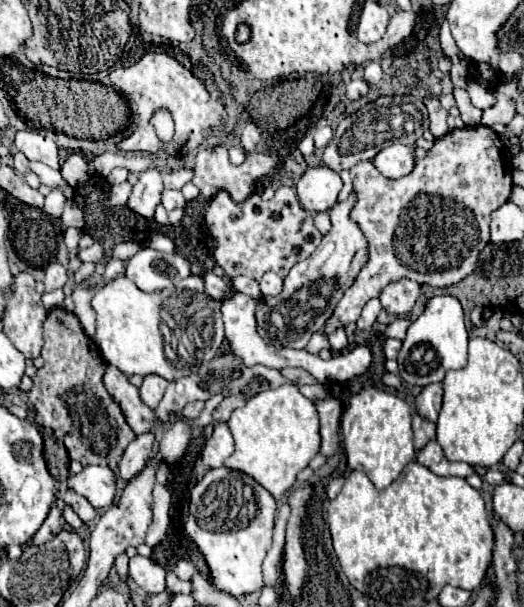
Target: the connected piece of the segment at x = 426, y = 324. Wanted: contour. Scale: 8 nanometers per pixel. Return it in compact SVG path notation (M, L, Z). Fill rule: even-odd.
M442 295L442 297L432 297L426 305L426 311L410 325L408 333L406 333L406 339L402 343L402 349L398 353L398 367L400 367L400 377L408 383L408 385L430 385L430 383L436 383L436 381L442 381L446 371L448 369L464 369L468 361L468 331L466 331L466 325L464 325L464 313L462 313L462 307L458 303L456 297L448 297L448 295ZM422 343L428 343L434 351L436 351L436 357L438 357L438 367L434 371L430 371L428 375L412 375L404 369L404 363L402 363L402 357L408 357L410 351L416 347L416 345L422 345Z

